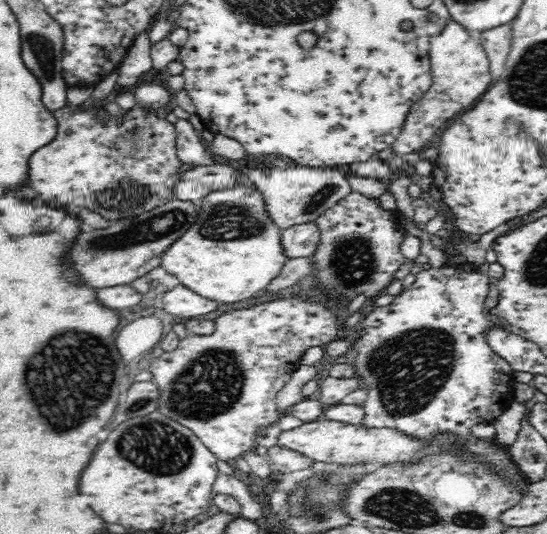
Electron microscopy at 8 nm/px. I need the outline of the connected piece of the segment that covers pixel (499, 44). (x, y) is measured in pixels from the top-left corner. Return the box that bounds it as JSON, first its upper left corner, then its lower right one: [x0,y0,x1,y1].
[477,23,512,80]

